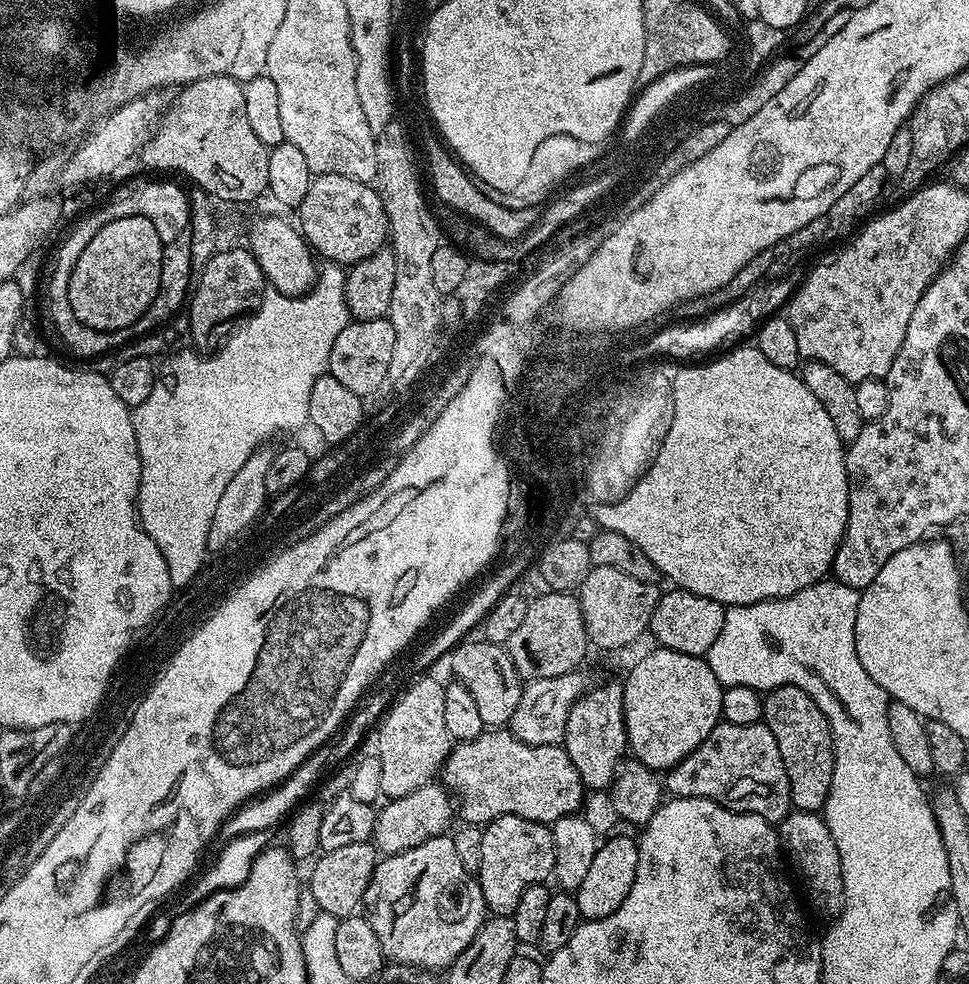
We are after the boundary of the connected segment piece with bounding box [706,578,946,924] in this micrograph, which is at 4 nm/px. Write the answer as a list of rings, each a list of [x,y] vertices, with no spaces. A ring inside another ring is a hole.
[[[825,578],[816,584],[806,586],[806,590],[798,590],[792,596],[785,596],[782,600],[763,600],[760,604],[737,604],[729,607],[724,613],[722,630],[718,638],[714,638],[714,646],[710,646],[706,657],[710,670],[718,678],[718,682],[724,688],[730,686],[750,686],[757,690],[771,690],[781,688],[783,684],[798,686],[814,698],[814,702],[826,714],[828,725],[832,731],[832,749],[834,750],[834,774],[830,782],[830,794],[826,798],[822,809],[824,821],[828,824],[834,846],[838,846],[838,858],[842,862],[842,882],[844,883],[844,903],[840,906],[839,912],[860,912],[856,920],[876,920],[876,924],[912,924],[912,888],[940,888],[940,851],[943,848],[932,848],[932,836],[936,836],[936,844],[946,844],[946,836],[939,824],[936,823],[936,814],[933,805],[930,803],[930,796],[924,793],[924,788],[920,785],[921,777],[911,768],[906,766],[906,758],[898,752],[898,746],[894,746],[894,738],[890,738],[890,722],[888,721],[888,705],[890,698],[866,674],[862,668],[862,662],[858,660],[858,650],[856,649],[855,626],[858,618],[858,602],[860,592],[848,584],[835,578]],[[924,824],[932,828],[932,832],[924,832]]]

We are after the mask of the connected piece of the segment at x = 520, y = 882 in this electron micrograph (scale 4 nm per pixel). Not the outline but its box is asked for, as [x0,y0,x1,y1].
[478,816,554,916]

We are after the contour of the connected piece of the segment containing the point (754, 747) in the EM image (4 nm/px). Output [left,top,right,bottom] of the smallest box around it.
[666,722,792,822]

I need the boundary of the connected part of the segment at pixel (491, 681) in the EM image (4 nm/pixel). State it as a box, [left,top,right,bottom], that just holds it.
[450,638,524,726]

